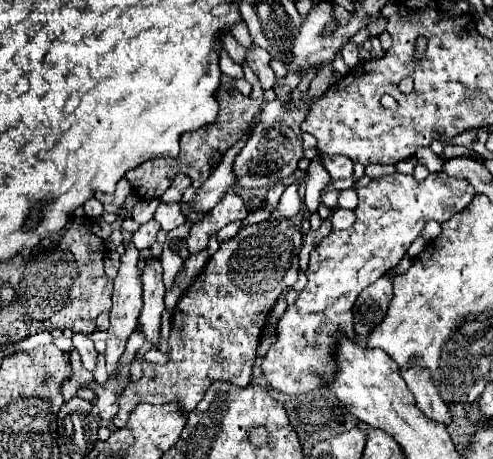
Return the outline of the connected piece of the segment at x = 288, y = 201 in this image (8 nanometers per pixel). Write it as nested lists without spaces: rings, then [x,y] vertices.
[[[290,184],[284,190],[278,206],[274,208],[274,212],[270,214],[268,220],[274,222],[274,220],[282,220],[282,218],[292,218],[292,216],[296,216],[300,212],[300,206],[302,206],[302,200],[298,196],[298,184]]]

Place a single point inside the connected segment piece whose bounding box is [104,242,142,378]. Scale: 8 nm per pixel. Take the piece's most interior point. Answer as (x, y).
(127, 299)

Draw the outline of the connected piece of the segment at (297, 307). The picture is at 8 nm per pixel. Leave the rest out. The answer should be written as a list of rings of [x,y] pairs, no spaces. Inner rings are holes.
[[[398,172],[372,180],[368,186],[358,188],[356,194],[356,222],[346,230],[332,230],[310,252],[308,284],[280,318],[278,338],[262,360],[262,376],[276,392],[300,396],[332,382],[338,372],[336,350],[340,334],[356,342],[352,306],[358,294],[402,260],[428,220],[446,222],[476,196],[466,180],[430,174],[426,180],[416,182],[412,174]]]

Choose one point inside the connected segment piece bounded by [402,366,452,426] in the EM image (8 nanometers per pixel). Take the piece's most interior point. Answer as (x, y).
(427, 399)

